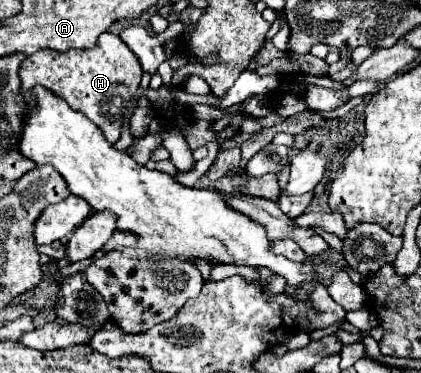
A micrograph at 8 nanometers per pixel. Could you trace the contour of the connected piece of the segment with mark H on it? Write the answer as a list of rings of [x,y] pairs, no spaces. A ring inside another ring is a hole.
[[[103,33],[93,49],[71,49],[67,53],[43,49],[27,57],[19,69],[21,93],[27,99],[29,107],[37,105],[31,89],[41,85],[57,97],[65,99],[71,109],[81,111],[85,117],[89,117],[103,131],[109,143],[115,143],[121,137],[123,121],[129,121],[137,109],[137,89],[141,75],[143,71],[137,57],[113,33]]]

